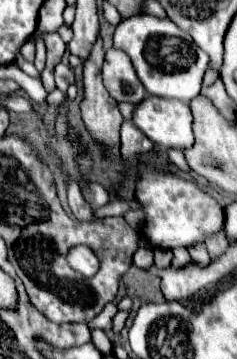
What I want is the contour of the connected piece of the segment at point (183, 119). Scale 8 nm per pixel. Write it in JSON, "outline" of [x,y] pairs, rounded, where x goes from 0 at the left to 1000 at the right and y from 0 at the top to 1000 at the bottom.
{"outline":[[[624,265],[574,292],[557,343],[684,409],[776,415],[819,398],[802,298],[743,276]]]}

